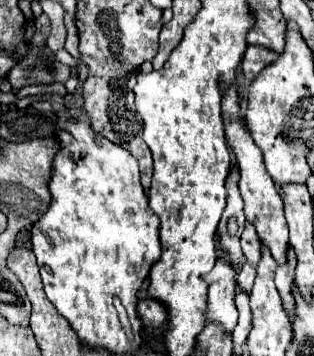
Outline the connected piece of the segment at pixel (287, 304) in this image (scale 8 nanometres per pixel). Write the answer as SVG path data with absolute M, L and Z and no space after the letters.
M288 244L288 254L286 254L286 264L276 268L276 288L284 300L284 308L288 314L292 314L294 310L294 302L292 302L292 292L290 286L294 282L294 268L296 268L296 254L292 250L292 246Z

